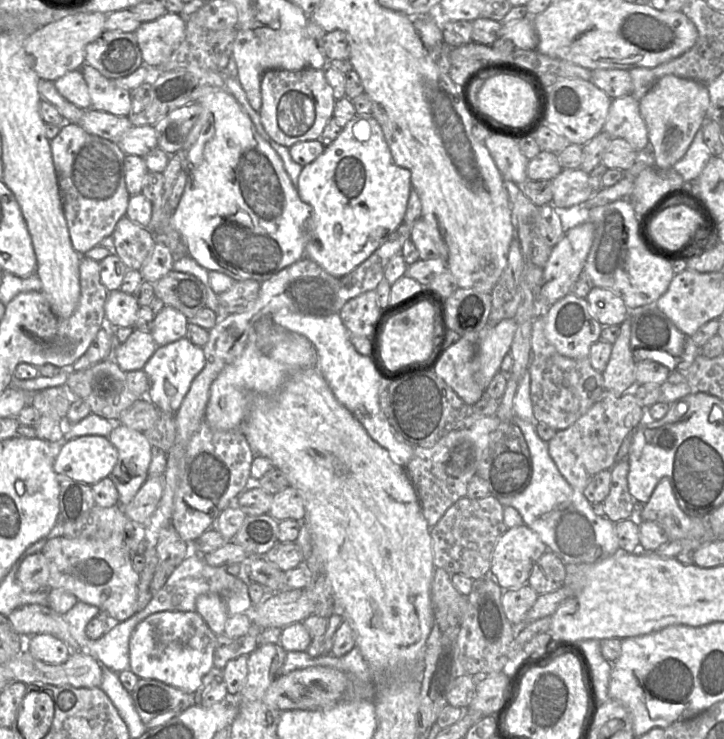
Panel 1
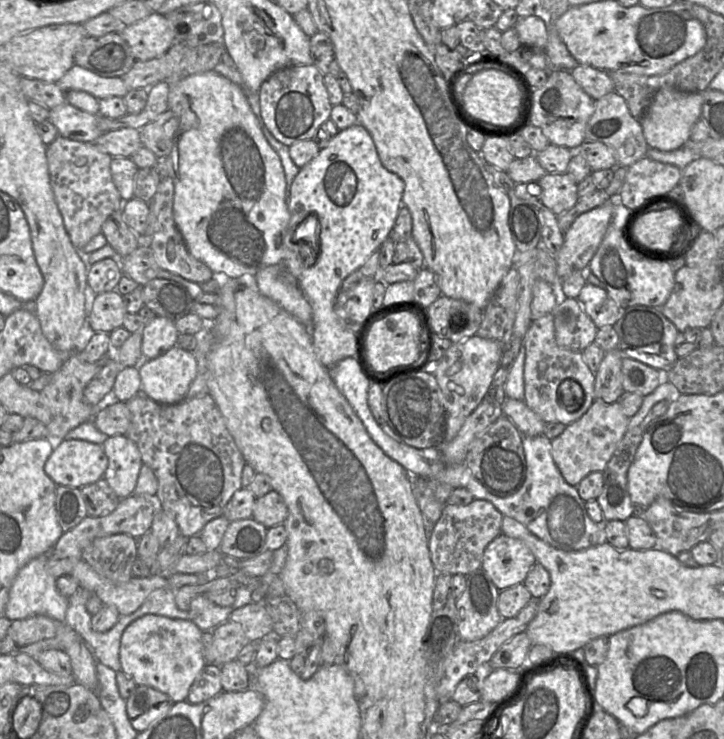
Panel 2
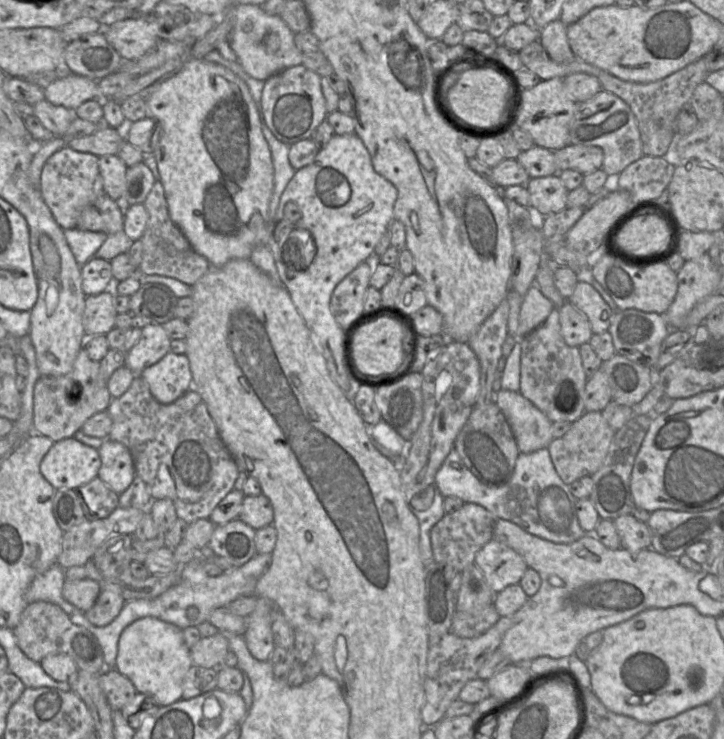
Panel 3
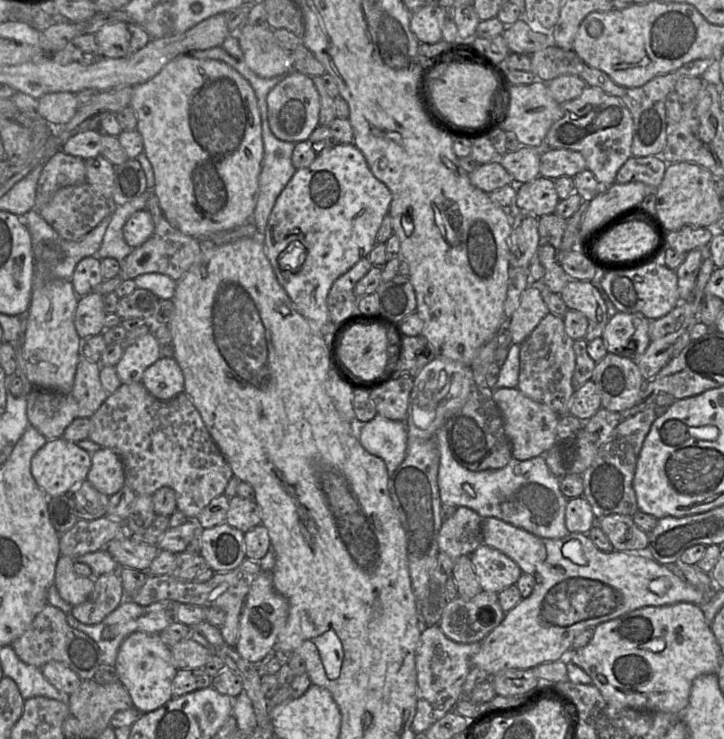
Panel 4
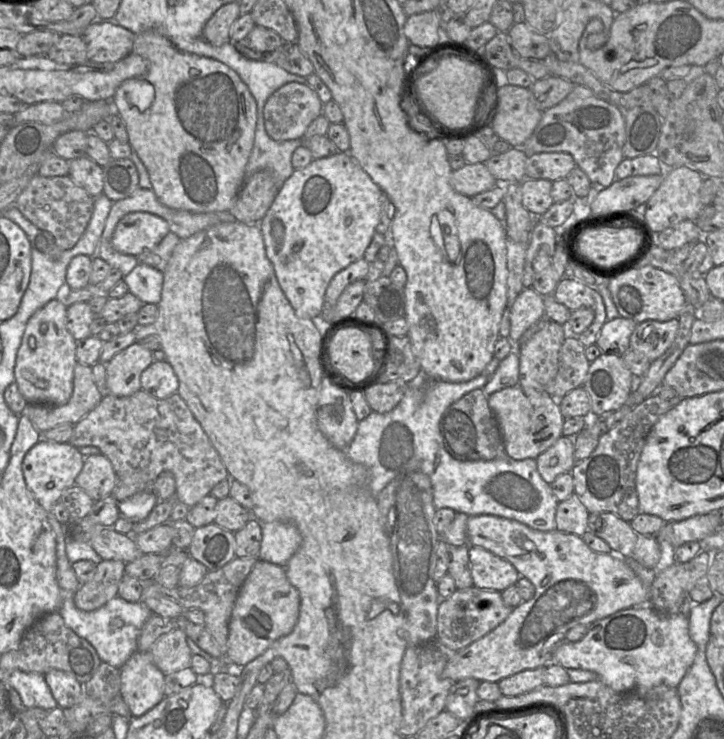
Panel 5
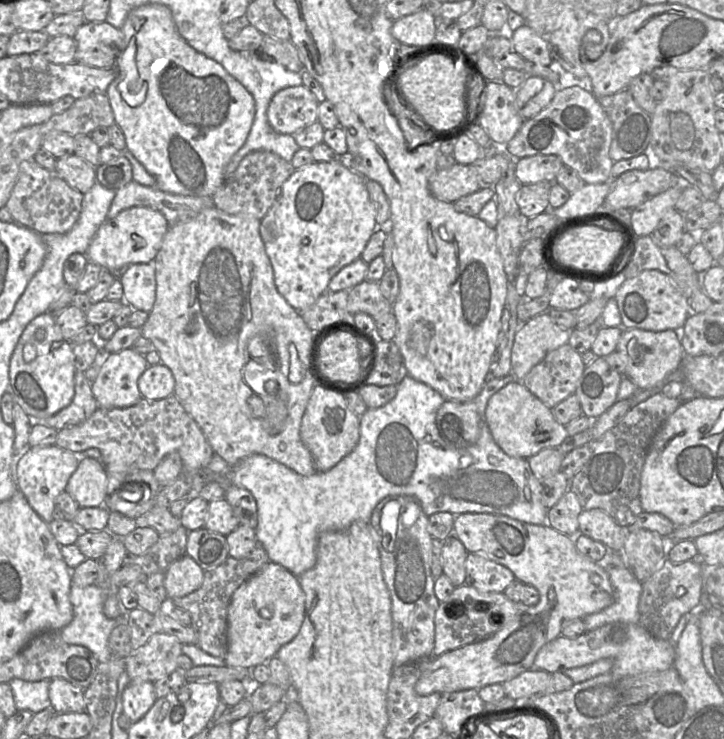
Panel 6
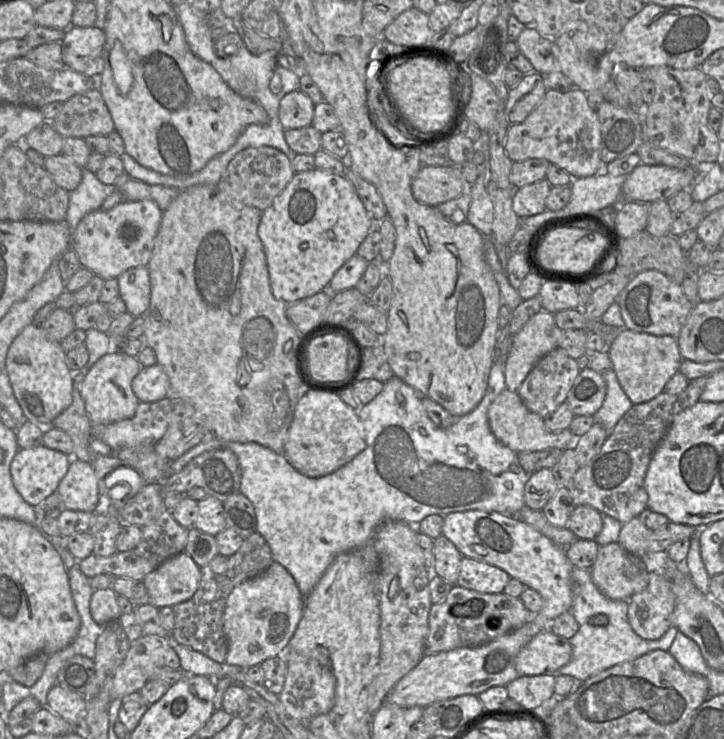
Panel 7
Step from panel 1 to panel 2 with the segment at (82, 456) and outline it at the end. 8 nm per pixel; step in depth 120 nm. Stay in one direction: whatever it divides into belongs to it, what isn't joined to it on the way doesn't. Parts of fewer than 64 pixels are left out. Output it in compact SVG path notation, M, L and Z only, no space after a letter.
M64 438L55 442L44 471L57 486L81 488L102 478L107 466L108 458L102 445Z

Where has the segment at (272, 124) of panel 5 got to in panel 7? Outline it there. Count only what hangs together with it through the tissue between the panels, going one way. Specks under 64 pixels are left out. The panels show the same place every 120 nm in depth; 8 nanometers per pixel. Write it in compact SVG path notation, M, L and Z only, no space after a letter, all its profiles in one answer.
M292 91L280 101L278 116L285 130L311 126L315 104L304 92Z

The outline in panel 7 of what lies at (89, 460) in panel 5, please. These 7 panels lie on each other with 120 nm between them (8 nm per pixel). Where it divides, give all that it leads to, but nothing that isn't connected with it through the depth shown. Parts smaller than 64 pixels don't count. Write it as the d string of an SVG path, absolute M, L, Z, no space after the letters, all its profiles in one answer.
M72 459L70 461L69 469L60 481L56 492L63 501L64 509L97 513L99 509L104 508L99 492L98 480L92 463Z

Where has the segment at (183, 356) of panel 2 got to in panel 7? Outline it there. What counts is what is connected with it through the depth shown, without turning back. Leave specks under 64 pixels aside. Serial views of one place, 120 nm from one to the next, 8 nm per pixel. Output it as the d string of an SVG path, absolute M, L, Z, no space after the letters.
M159 364L142 367L134 377L131 387L140 402L156 402L169 397L171 383Z

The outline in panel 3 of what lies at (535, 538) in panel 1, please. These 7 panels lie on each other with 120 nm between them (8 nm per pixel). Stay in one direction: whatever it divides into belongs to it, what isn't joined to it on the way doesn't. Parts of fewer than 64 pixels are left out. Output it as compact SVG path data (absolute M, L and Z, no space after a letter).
M495 539L478 551L474 563L495 594L510 585L518 584L528 568L516 551Z

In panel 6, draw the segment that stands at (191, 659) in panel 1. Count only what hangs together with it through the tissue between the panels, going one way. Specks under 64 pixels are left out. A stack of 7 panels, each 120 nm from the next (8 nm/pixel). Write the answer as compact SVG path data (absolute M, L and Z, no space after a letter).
M130 682L122 694L123 713L135 723L144 717L156 700L153 682Z

